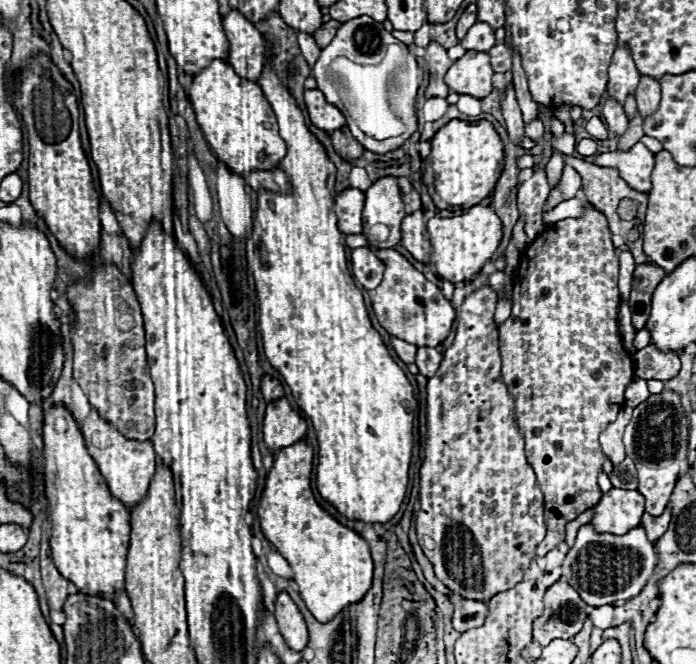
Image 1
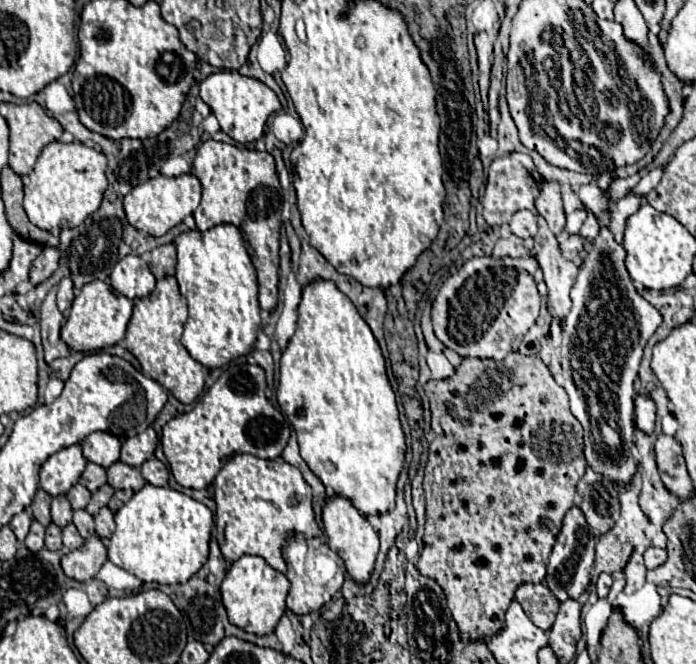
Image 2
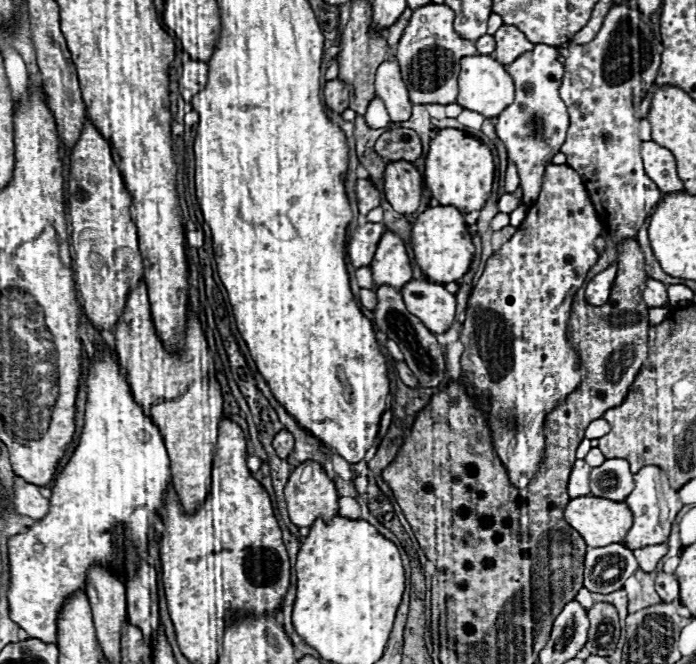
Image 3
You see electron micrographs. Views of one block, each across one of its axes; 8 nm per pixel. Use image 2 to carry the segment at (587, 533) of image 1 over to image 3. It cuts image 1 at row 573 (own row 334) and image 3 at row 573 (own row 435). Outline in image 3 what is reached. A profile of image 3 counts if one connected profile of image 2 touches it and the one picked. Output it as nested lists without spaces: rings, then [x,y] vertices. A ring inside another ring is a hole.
[[[624,544],[588,548],[584,560],[584,588],[598,594],[616,592],[636,570],[638,562]]]

